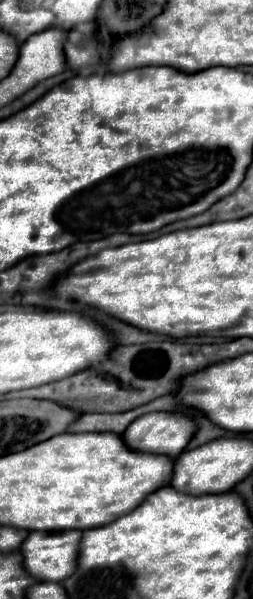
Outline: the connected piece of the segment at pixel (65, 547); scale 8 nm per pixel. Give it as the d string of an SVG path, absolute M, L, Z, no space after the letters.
M30 531L20 545L24 569L36 581L64 581L76 571L82 531Z

